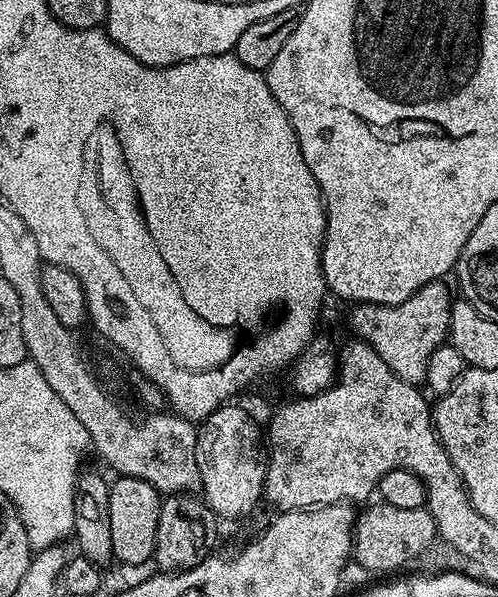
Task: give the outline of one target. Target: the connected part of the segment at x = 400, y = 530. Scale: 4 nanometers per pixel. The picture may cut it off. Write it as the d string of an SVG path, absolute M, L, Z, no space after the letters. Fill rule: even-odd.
M385 504L367 505L366 511L357 515L354 523L352 558L374 574L390 576L401 566L418 558L438 538L438 529L429 510L425 508L392 508ZM391 573L391 574L390 574Z

